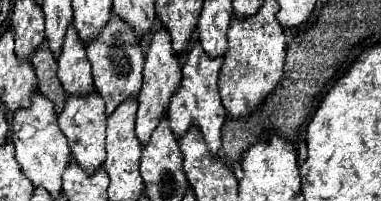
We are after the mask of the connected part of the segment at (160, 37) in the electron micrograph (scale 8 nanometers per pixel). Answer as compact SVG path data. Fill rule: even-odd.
M164 26L154 34L154 38L150 42L150 48L148 48L148 54L146 54L146 66L144 66L142 74L144 74L144 82L142 82L142 88L140 88L140 94L138 94L136 136L138 136L140 142L146 144L152 130L158 126L160 116L166 112L170 96L174 94L176 86L180 84L180 58L172 50L172 42L170 42L170 36L166 34Z

